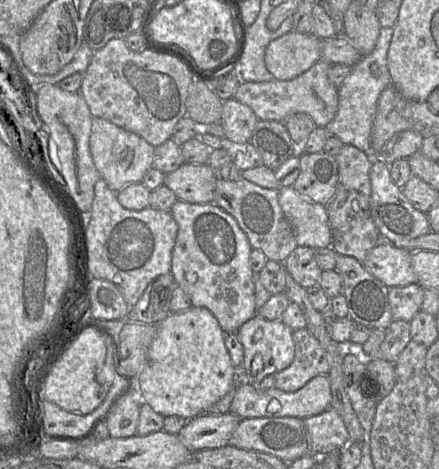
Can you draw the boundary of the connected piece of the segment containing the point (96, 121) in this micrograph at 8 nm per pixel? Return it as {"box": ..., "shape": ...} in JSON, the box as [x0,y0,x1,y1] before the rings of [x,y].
{"box":[90,116,154,192],"shape":[[[92,116],[90,153],[100,177],[113,192],[119,192],[125,185],[142,182],[145,174],[152,168],[154,148],[139,135],[108,120]]]}

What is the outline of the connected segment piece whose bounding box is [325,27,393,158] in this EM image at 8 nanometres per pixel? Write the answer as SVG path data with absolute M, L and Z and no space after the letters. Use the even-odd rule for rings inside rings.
M381 27L378 41L371 53L363 56L351 67L349 75L344 79L338 88L338 109L334 119L325 127L330 135L339 138L343 144L352 145L364 151L367 155L376 158L379 155L373 154L370 135L373 120L377 110L377 103L380 93L392 84L391 75L387 64L387 55L393 36L392 27ZM377 64L380 69L380 76L374 77L370 67Z

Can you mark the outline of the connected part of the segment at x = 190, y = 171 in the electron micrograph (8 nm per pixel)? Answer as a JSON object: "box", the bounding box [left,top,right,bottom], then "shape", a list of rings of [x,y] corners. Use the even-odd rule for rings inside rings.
{"box":[164,163,218,203],"shape":[[[183,163],[179,168],[165,174],[164,184],[171,189],[179,200],[188,203],[213,203],[218,171],[208,164]]]}

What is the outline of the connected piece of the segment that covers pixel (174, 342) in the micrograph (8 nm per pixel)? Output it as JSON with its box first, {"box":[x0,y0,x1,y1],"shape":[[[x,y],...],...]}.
{"box":[130,306,235,420],"shape":[[[190,306],[184,311],[169,313],[169,315],[157,325],[157,332],[147,350],[145,363],[139,375],[130,377],[133,380],[133,384],[135,385],[142,402],[148,403],[155,412],[163,416],[179,416],[186,420],[190,420],[200,414],[207,413],[208,409],[219,401],[233,387],[235,367],[232,364],[231,357],[224,343],[225,334],[226,333],[222,330],[216,317],[207,308]]]}

